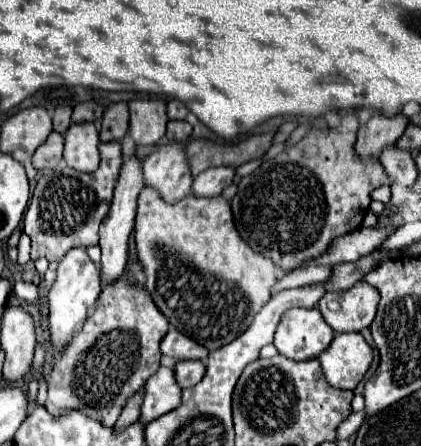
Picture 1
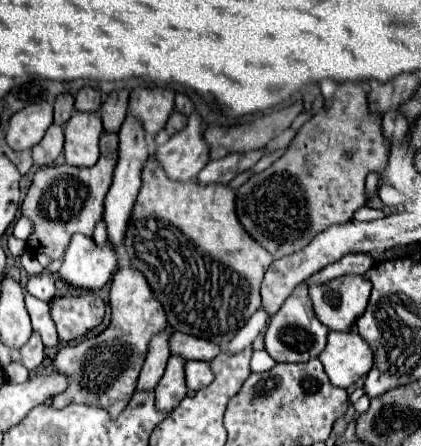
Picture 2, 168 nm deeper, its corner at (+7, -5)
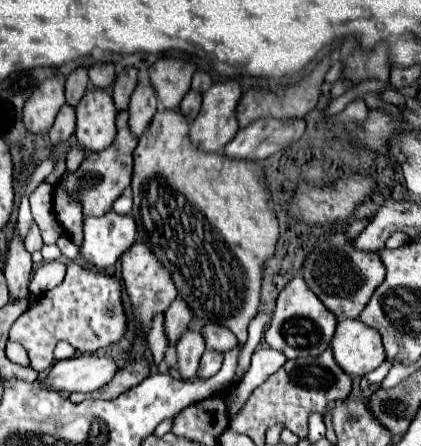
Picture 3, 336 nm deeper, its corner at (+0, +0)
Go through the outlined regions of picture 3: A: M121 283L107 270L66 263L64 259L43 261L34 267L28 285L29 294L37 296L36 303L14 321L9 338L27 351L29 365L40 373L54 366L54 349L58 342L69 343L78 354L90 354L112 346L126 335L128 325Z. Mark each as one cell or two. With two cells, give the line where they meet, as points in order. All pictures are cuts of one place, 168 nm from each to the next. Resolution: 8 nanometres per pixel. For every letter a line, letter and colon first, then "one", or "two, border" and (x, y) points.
A: two, border (67, 263), (62, 280), (56, 286), (37, 296)

